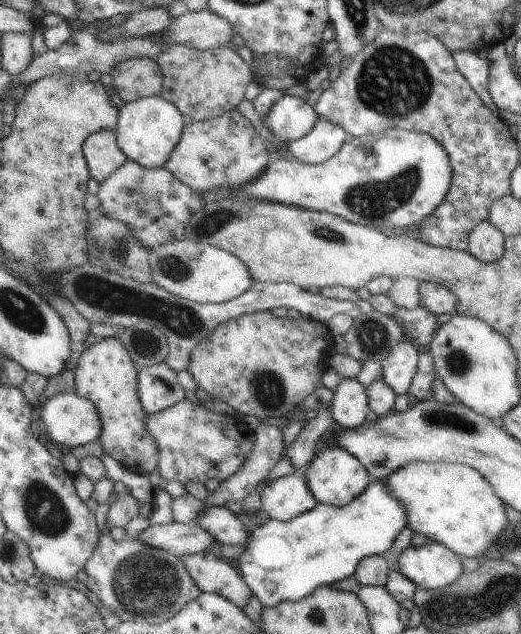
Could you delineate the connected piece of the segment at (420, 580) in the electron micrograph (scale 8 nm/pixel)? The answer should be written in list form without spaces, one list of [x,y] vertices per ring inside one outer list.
[[[443,543],[409,545],[397,558],[395,570],[415,583],[419,589],[439,590],[453,584],[467,572],[461,559]]]

